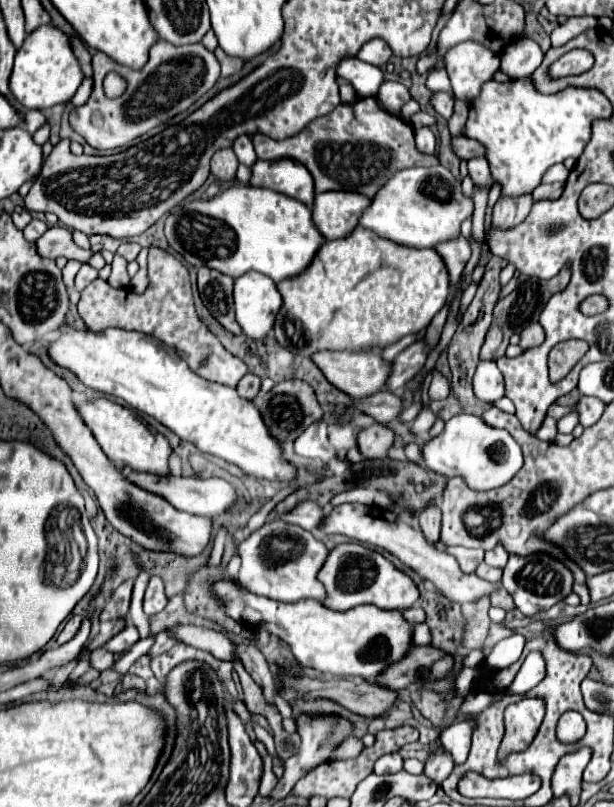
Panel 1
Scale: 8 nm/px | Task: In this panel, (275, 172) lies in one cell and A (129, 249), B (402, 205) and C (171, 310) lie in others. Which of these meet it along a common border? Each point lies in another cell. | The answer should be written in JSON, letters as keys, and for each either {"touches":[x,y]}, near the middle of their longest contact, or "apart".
{"A":"apart","B":"apart","C":"apart"}

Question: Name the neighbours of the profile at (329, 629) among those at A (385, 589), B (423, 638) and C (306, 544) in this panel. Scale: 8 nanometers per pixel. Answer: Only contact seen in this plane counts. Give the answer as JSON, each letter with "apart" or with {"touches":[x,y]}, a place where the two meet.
{"A":{"touches":[360,604]},"B":{"touches":[411,635]},"C":{"touches":[280,600]}}

